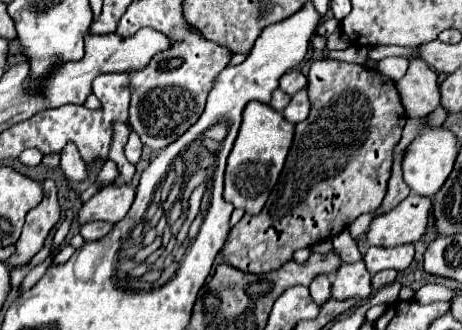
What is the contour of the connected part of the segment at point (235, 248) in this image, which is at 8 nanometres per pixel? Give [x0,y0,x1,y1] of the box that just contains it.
[221,60,407,274]

